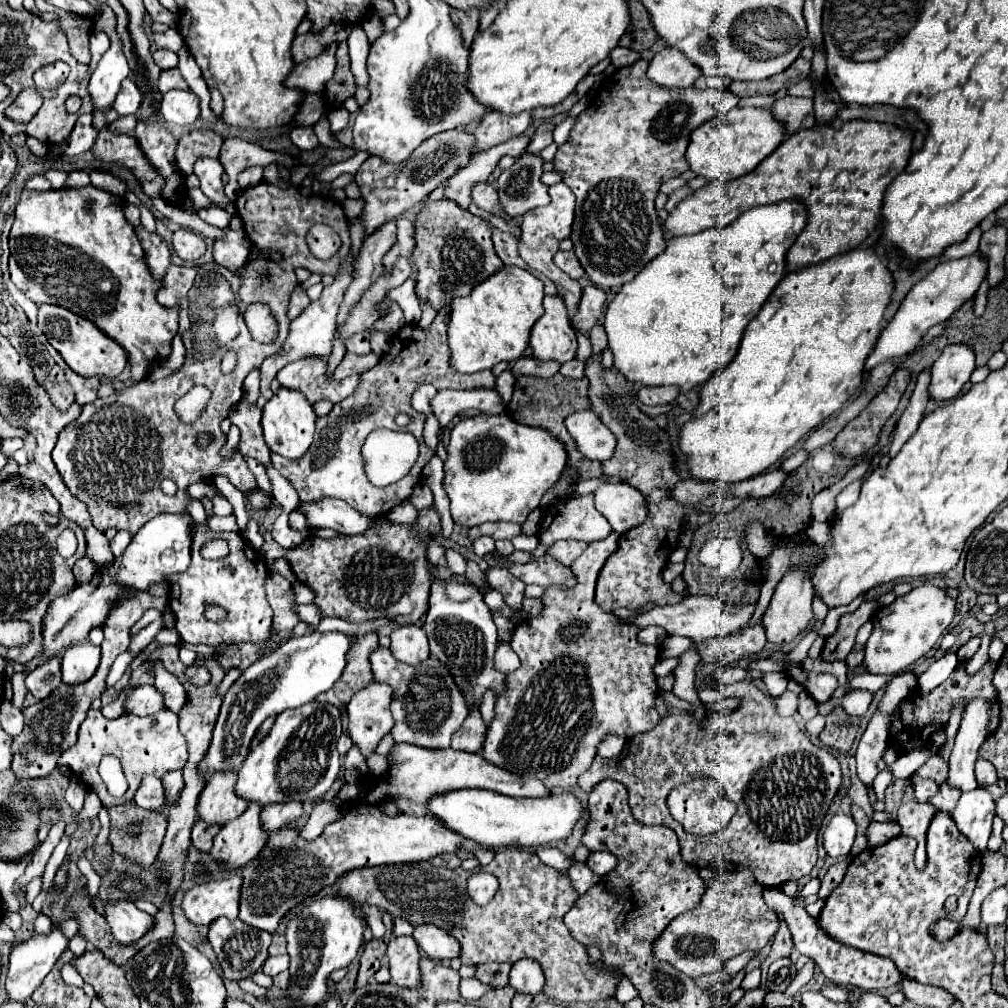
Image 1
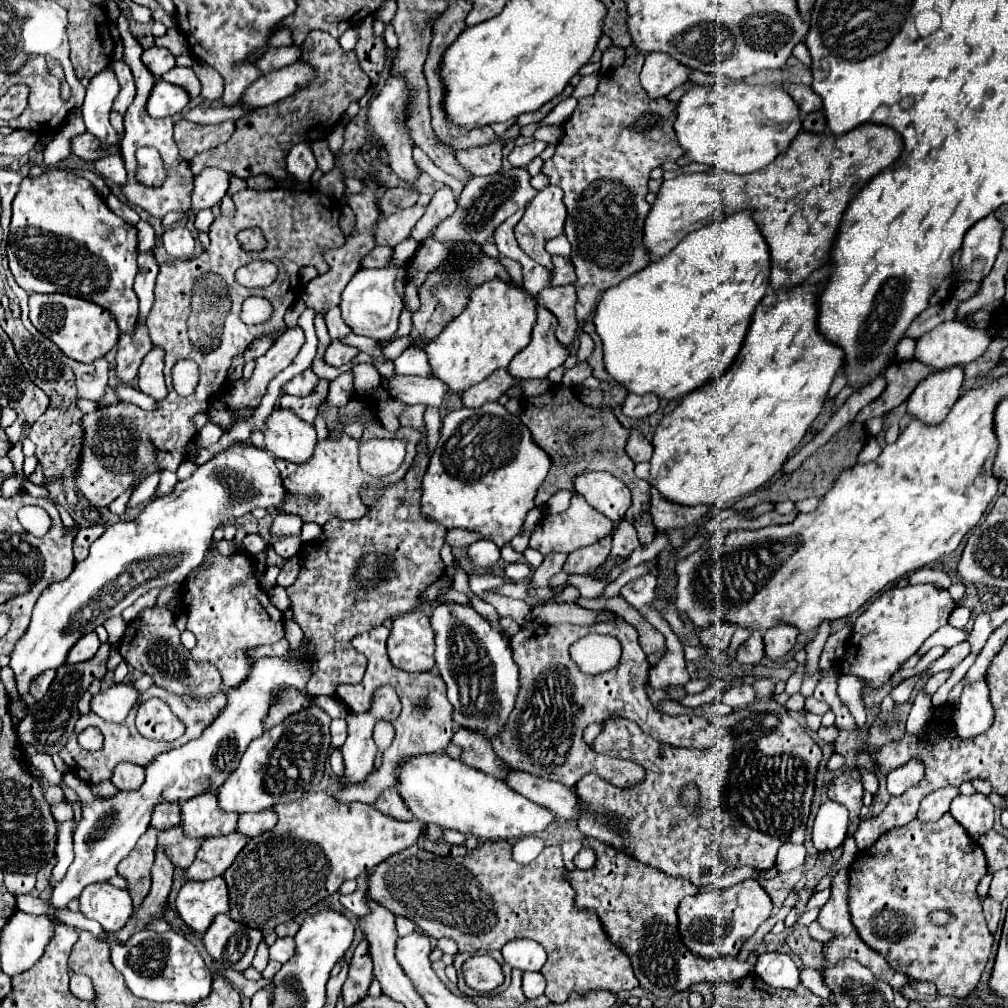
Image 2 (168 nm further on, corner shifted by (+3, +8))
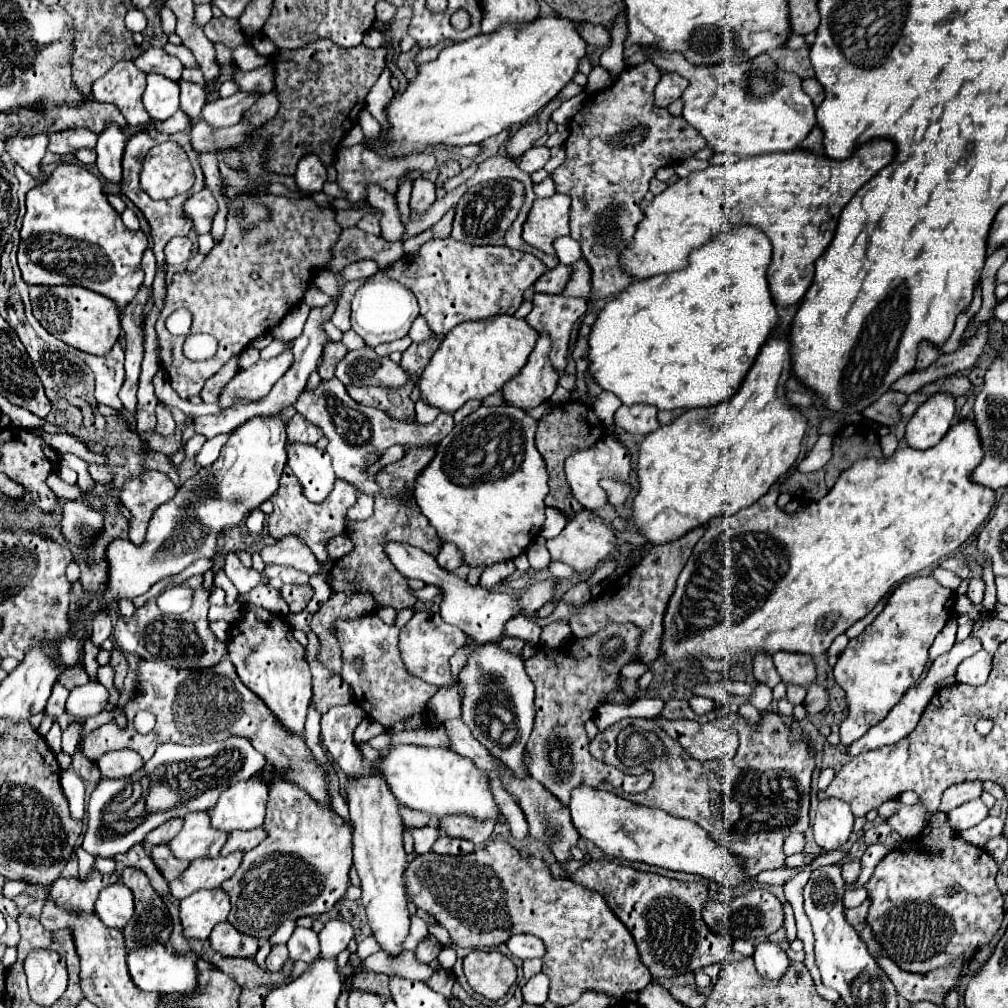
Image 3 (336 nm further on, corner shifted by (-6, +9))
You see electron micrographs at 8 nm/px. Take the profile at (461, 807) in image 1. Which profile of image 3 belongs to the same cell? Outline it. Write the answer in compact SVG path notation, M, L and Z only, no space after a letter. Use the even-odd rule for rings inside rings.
M412 744L390 746L390 750L382 754L382 758L372 764L372 768L386 780L390 792L402 806L426 812L428 816L436 818L460 812L478 820L502 820L490 794L486 774L478 770L470 758L454 754L448 748L426 748Z

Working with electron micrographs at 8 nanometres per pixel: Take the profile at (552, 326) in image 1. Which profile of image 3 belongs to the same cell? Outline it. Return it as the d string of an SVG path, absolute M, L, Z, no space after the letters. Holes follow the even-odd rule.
M540 336L522 372L508 384L504 384L502 394L506 404L530 410L550 400L552 392L558 386L558 372L550 366L548 352L550 352L550 338Z

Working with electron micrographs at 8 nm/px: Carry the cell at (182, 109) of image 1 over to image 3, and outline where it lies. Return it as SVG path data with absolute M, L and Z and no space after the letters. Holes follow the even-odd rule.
M148 74L148 86L142 94L142 104L152 120L166 120L180 108L180 88L176 82L160 76Z

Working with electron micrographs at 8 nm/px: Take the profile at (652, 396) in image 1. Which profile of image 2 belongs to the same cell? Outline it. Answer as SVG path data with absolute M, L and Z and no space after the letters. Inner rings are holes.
M627 395L623 403L623 413L629 417L645 417L655 413L659 407L659 397L657 395Z

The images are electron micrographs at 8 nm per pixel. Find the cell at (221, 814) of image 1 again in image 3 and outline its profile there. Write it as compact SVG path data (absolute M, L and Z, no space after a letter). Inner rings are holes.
M188 812L184 816L184 828L168 846L172 856L188 862L196 858L218 858L226 836L226 832L210 826L208 812Z

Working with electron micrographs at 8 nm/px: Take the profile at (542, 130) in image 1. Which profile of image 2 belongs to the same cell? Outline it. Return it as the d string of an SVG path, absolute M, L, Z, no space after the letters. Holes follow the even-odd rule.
M533 141L529 145L521 145L521 147L515 147L511 153L509 153L509 161L513 167L523 167L523 165L529 165L533 157L537 157L543 149L547 147L547 143L543 141Z

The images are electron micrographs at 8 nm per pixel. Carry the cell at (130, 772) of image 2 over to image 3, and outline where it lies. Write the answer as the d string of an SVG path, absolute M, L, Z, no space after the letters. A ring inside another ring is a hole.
M110 750L100 758L100 762L96 762L96 766L104 778L122 778L140 770L144 760L132 750Z

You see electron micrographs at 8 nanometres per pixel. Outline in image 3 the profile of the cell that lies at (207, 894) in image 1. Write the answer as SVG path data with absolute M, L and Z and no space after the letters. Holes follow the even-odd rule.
M222 888L198 890L180 902L180 922L184 936L192 940L206 940L212 928L228 918L230 902Z

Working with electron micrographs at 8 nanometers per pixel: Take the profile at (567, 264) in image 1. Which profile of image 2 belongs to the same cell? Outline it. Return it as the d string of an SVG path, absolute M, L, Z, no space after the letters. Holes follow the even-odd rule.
M553 255L553 279L551 285L567 285L567 283L575 283L575 267L571 263L569 257L561 257L561 255Z

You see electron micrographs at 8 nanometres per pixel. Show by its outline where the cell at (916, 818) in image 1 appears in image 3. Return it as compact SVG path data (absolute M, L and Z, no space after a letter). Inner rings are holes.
M972 780L972 782L962 782L962 784L956 784L956 786L950 786L944 796L942 796L942 804L940 804L940 812L948 812L968 800L974 800L974 798L980 798L980 794L984 792L982 788L982 782L980 780Z

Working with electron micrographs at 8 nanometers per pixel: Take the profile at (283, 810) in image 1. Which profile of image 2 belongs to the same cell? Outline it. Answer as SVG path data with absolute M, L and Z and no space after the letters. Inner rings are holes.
M275 809L241 815L237 823L237 831L241 831L247 837L257 837L265 831L271 831L271 827L275 827Z

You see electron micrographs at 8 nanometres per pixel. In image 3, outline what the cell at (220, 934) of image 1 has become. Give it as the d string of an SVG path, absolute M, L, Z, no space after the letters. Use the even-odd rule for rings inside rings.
M230 922L218 924L210 934L210 946L214 952L222 956L240 956L240 958L254 958L258 952L258 940L246 934L240 934Z

